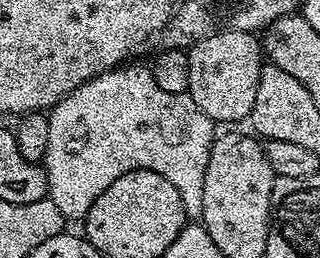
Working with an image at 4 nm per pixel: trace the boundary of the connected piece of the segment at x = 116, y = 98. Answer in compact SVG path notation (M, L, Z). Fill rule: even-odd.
M123 64L80 84L49 111L48 152L44 159L47 195L67 220L82 220L92 208L96 196L120 180L120 176L133 170L151 170L164 176L164 180L180 192L187 219L201 219L204 171L208 168L208 156L216 137L216 123L200 112L189 93L163 92L156 80L152 80L149 65L130 65L134 64Z

